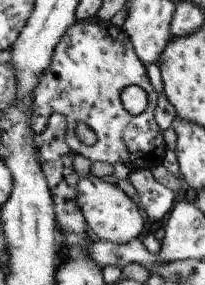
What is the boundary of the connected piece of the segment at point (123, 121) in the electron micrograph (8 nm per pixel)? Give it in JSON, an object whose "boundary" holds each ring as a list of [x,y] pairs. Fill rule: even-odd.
{"boundary":[[[77,20],[76,24],[64,36],[56,46],[53,53],[50,68],[40,76],[38,86],[32,92],[32,116],[30,116],[30,128],[33,133],[40,134],[46,130],[49,118],[56,112],[66,118],[66,144],[73,149],[76,154],[81,154],[89,158],[91,162],[108,162],[114,165],[122,162],[132,169],[153,168],[162,165],[167,151],[163,131],[160,130],[154,119],[154,110],[158,100],[157,92],[154,92],[152,81],[149,79],[148,65],[137,55],[136,49],[127,32],[124,29],[110,24],[110,21],[100,21],[95,23],[90,20]],[[130,85],[140,86],[146,91],[148,106],[139,115],[132,115],[122,105],[120,94],[124,88]],[[78,122],[88,124],[89,128],[96,134],[96,143],[86,145],[75,135],[75,126]]]}

